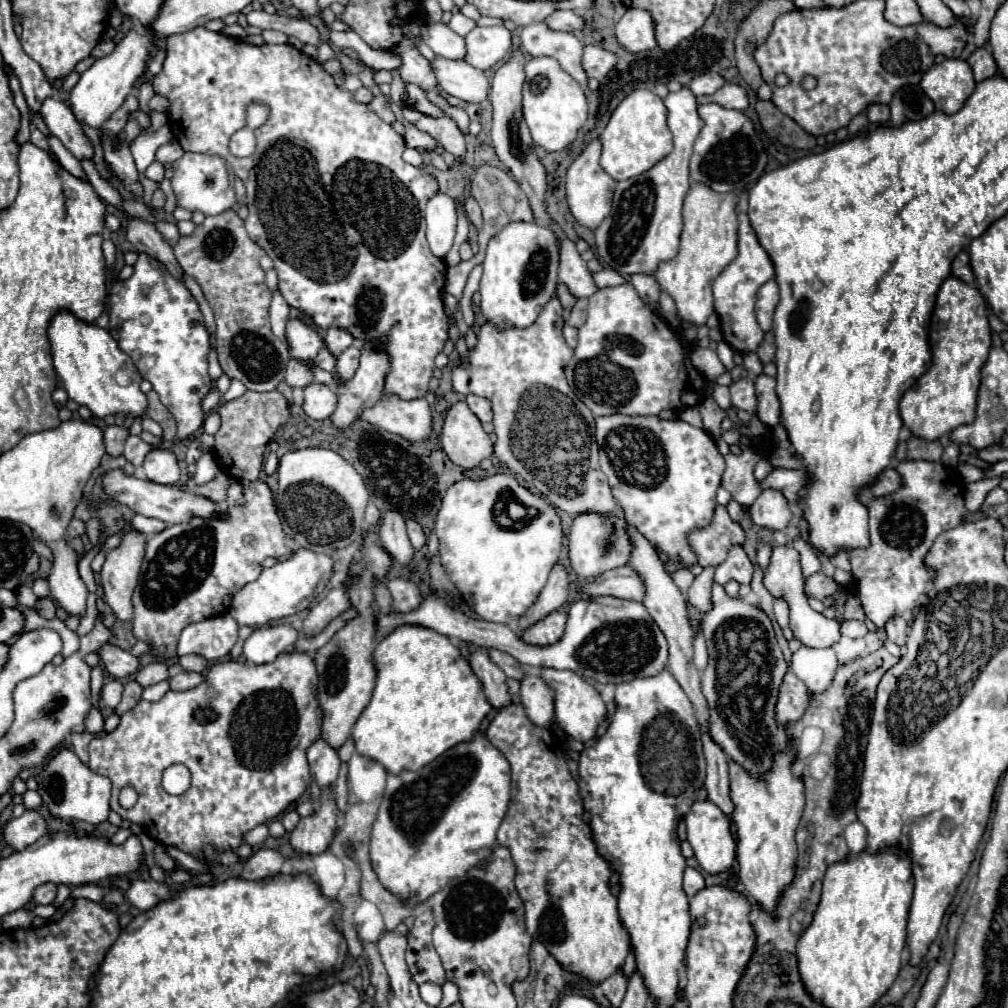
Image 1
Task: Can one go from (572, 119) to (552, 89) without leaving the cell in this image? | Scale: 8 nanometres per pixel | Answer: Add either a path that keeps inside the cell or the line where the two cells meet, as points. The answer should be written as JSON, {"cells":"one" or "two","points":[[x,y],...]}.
{"cells":"one","points":[[563,106]]}

